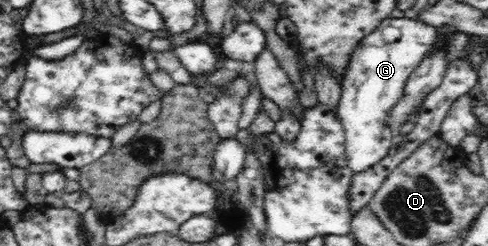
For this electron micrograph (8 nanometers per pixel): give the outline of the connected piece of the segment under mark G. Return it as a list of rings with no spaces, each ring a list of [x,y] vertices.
[[[388,18],[385,19],[369,36],[364,37],[354,48],[346,72],[342,76],[341,98],[336,112],[341,120],[345,130],[345,155],[347,165],[354,173],[367,171],[368,168],[378,164],[380,159],[388,154],[391,147],[392,137],[396,131],[385,124],[385,118],[391,111],[391,108],[398,104],[402,98],[404,86],[406,86],[409,74],[412,74],[424,56],[428,56],[434,50],[436,38],[439,36],[439,29],[425,24],[420,20],[408,18]]]

